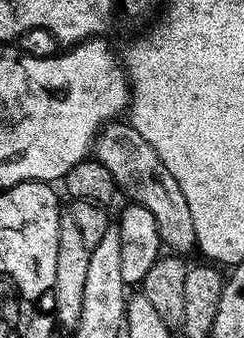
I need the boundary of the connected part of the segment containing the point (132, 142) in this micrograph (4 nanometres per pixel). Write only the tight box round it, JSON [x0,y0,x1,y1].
[95,122,197,254]

